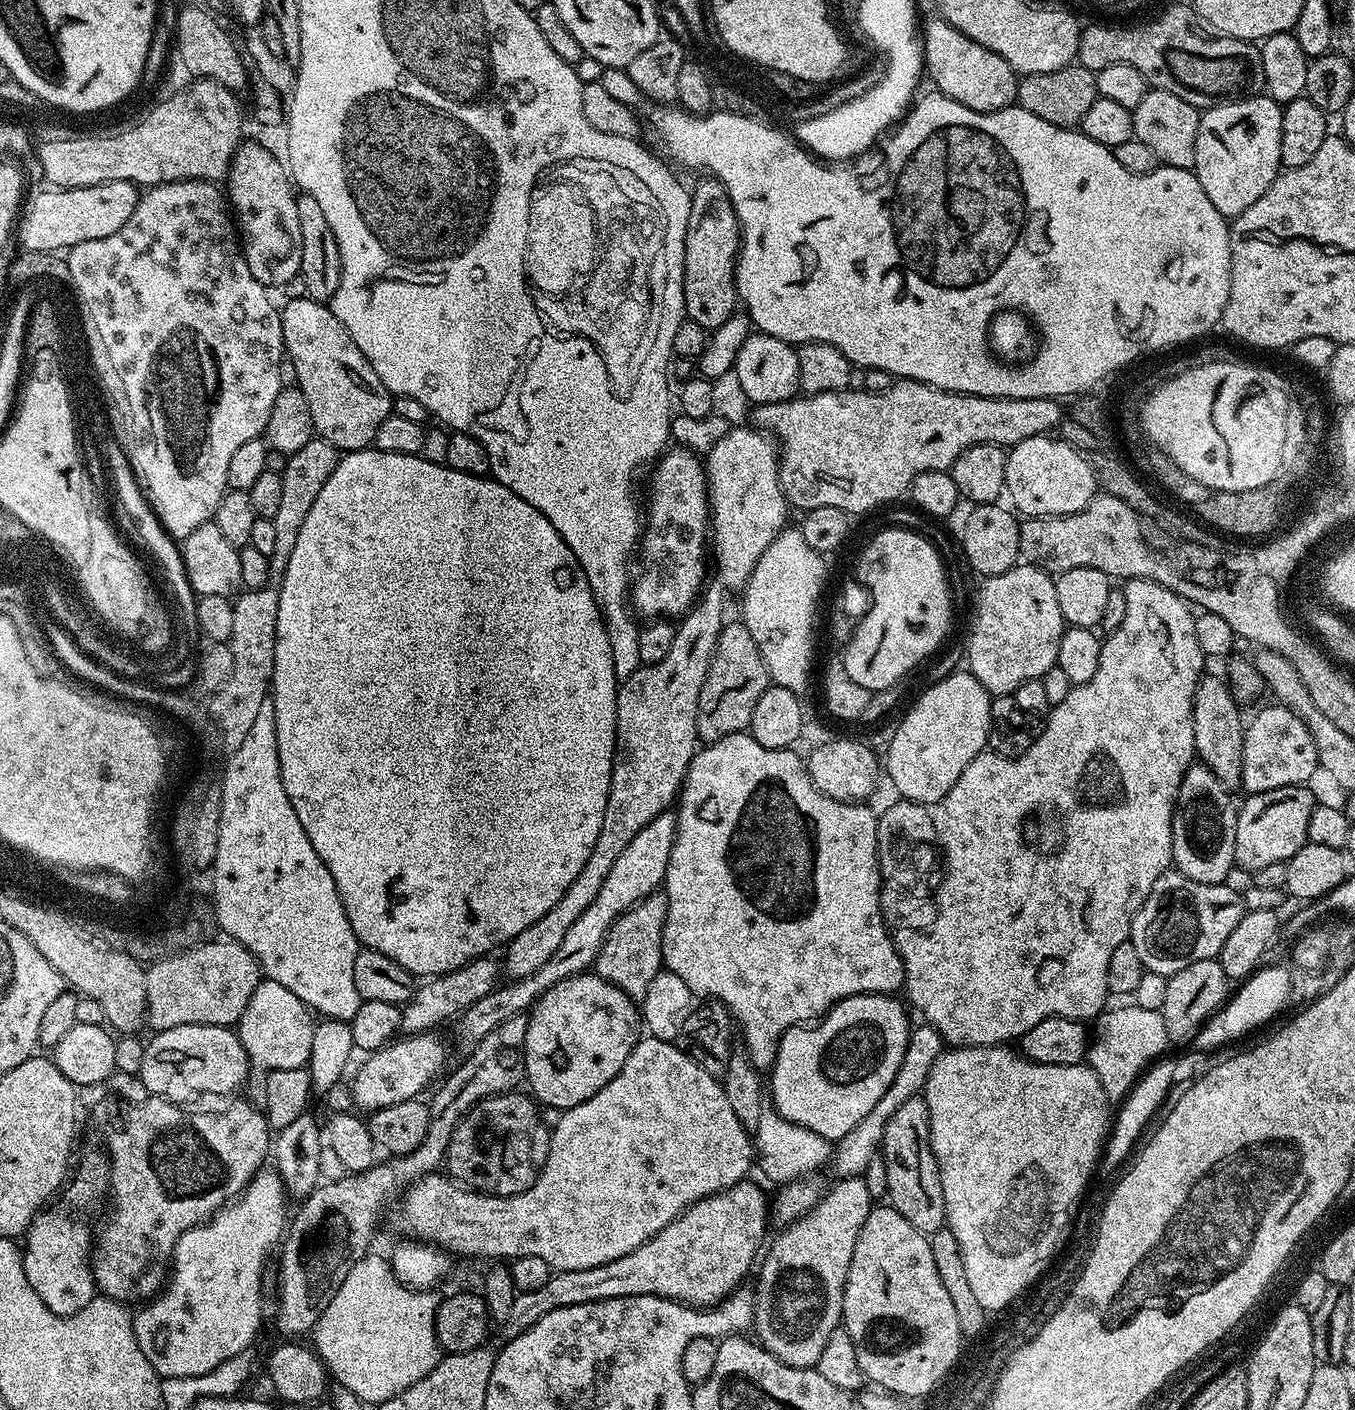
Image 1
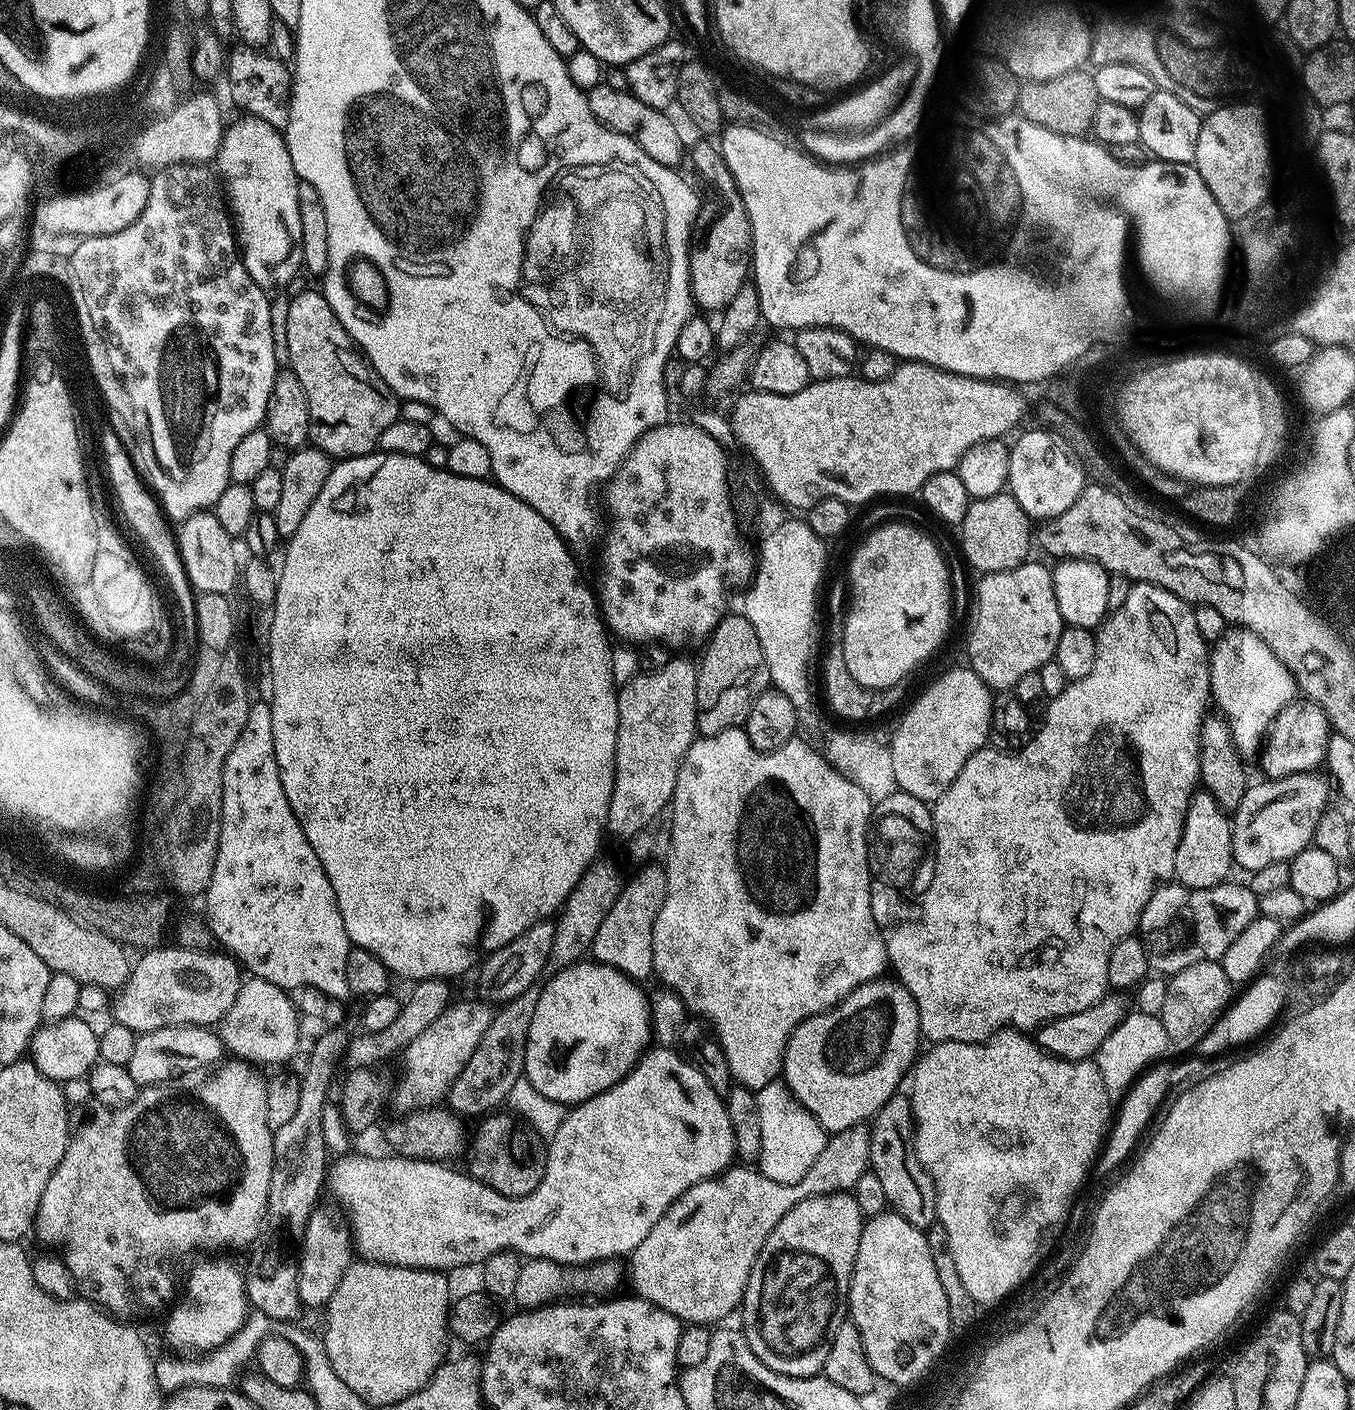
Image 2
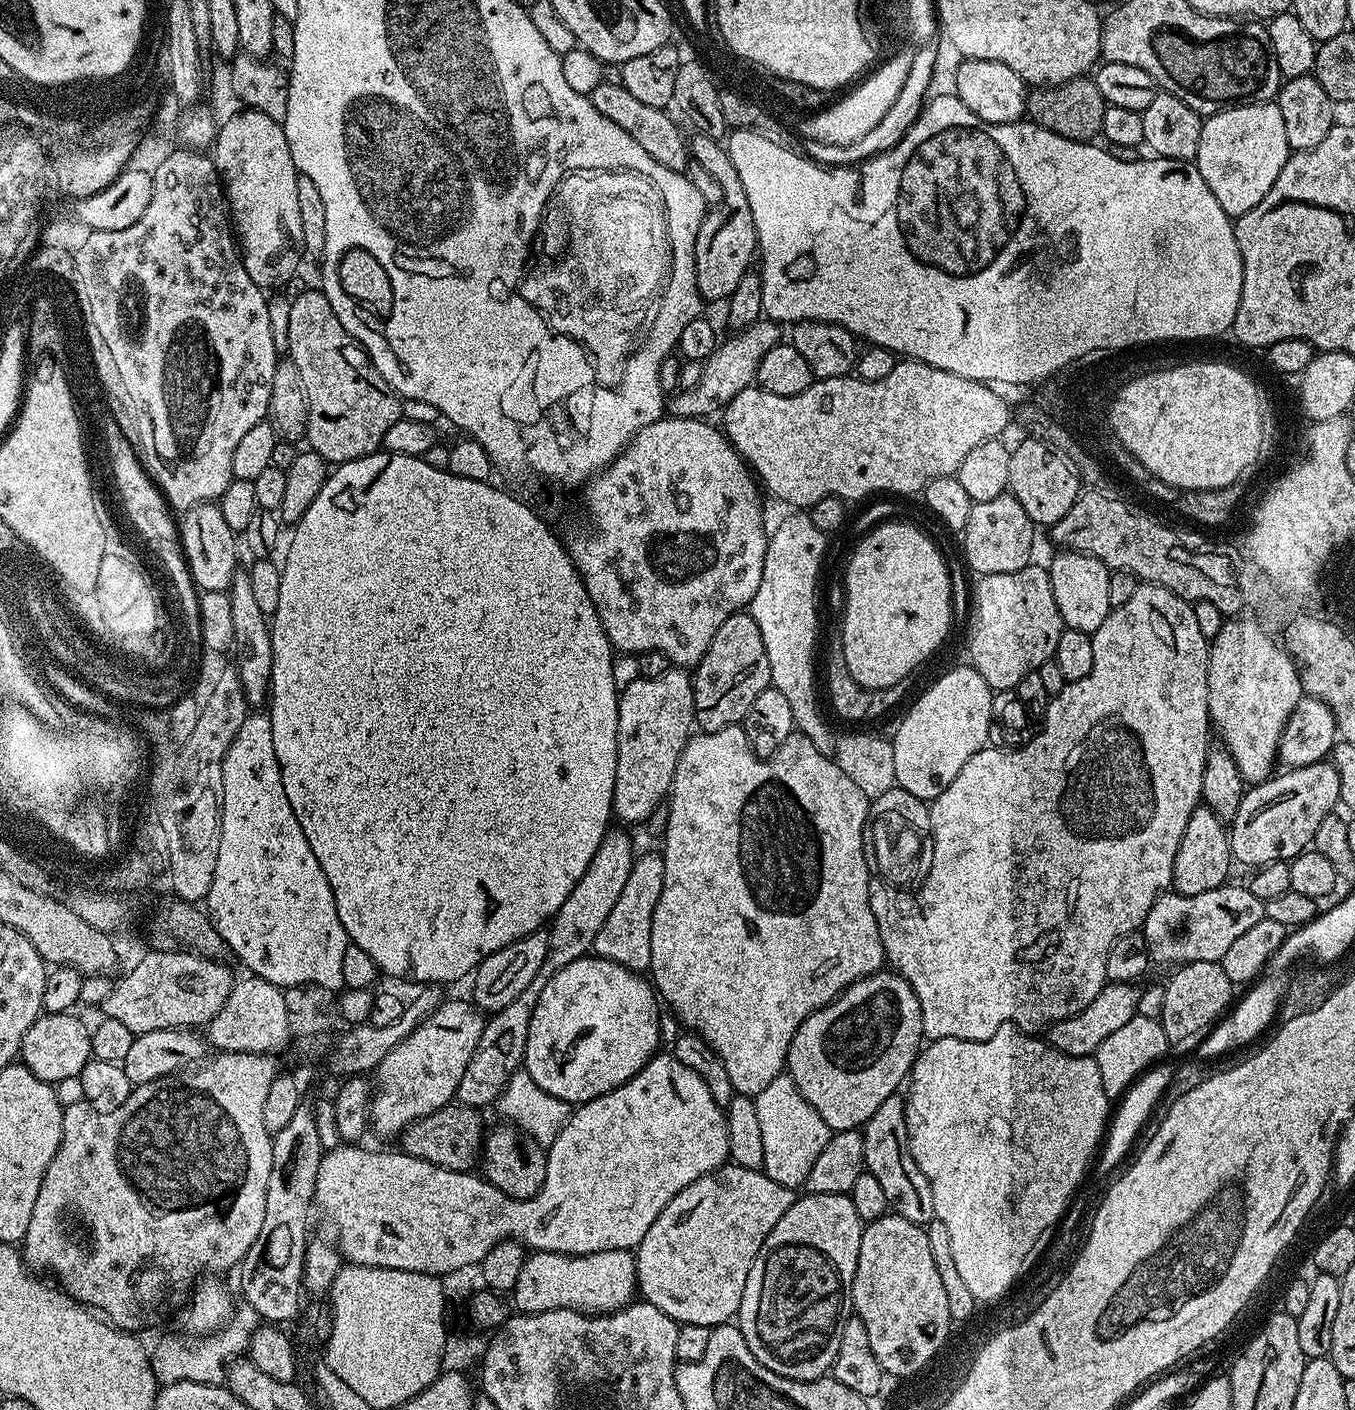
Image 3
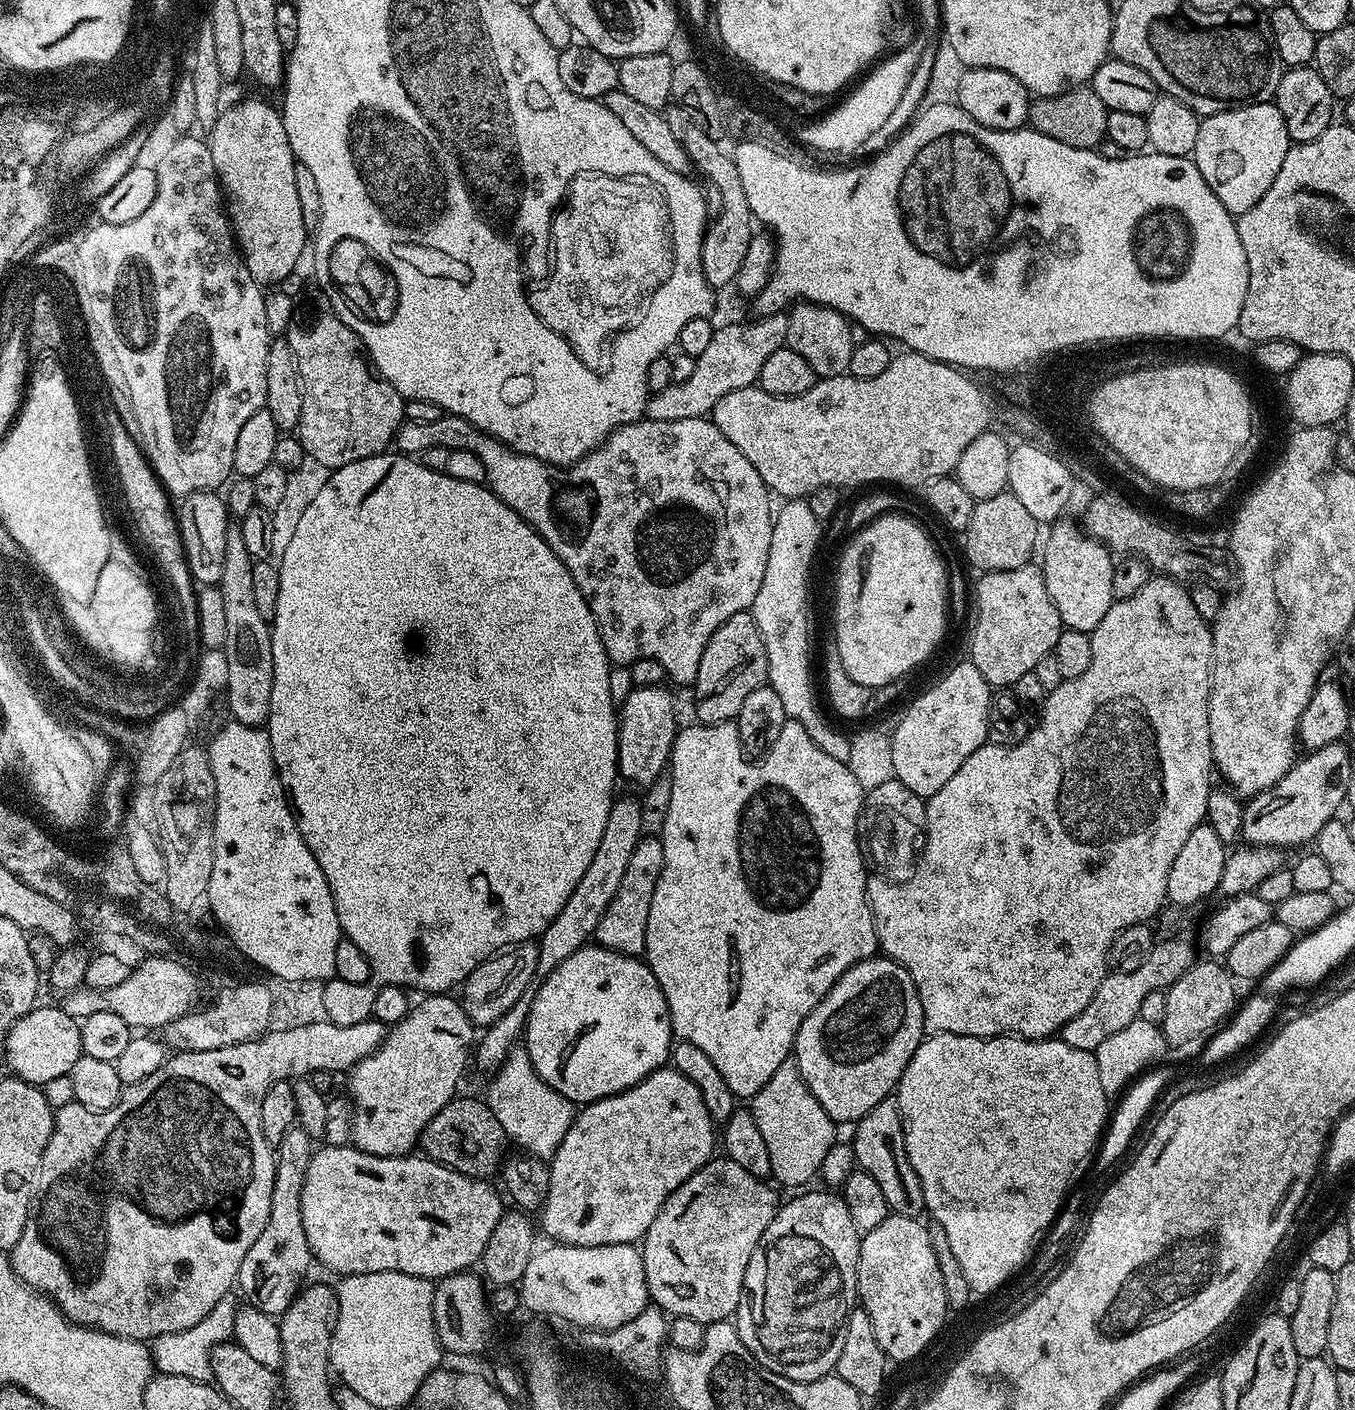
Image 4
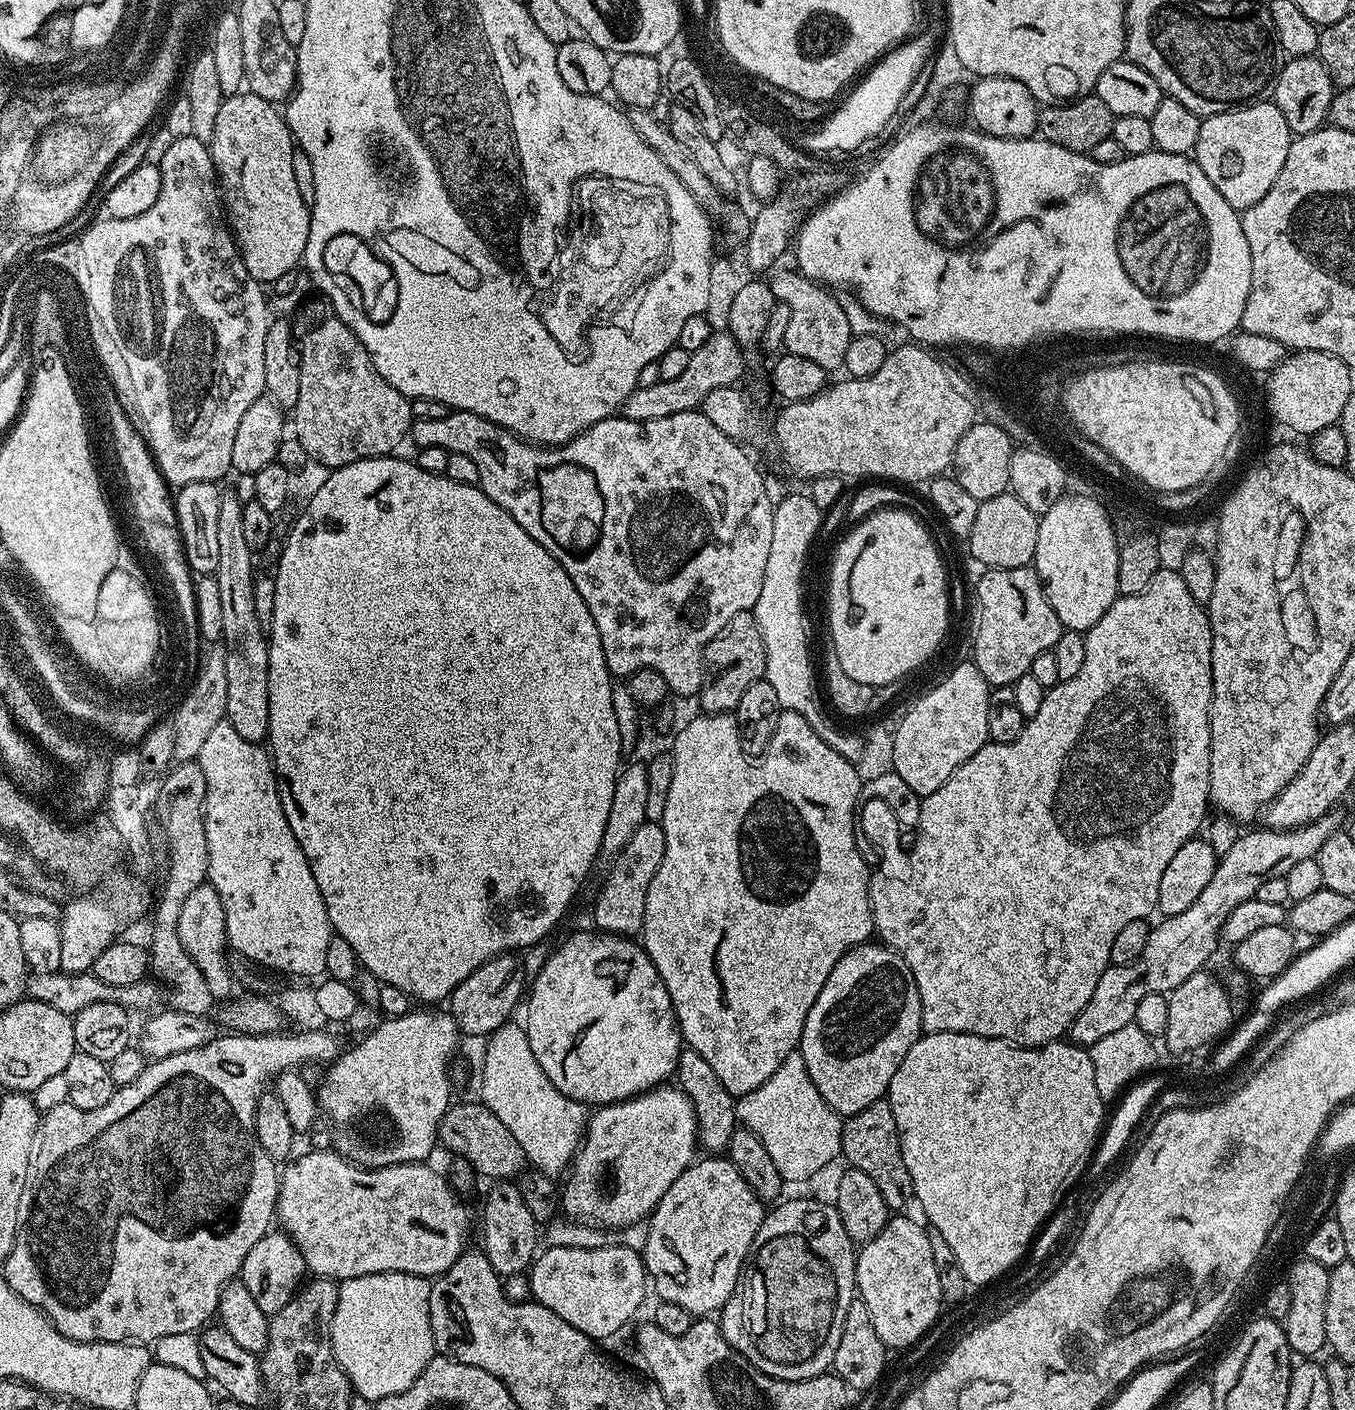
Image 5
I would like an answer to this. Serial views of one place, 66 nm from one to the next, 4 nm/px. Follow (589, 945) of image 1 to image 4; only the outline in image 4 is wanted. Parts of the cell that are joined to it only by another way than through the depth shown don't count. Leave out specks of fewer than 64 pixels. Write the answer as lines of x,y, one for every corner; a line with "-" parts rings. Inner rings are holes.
428,994
423,997
424,1000
420,1005
409,1007
406,1018
402,1018
398,1023
391,1025
390,1031
386,1039
382,1042
382,1046
378,1046
378,1050
374,1054
370,1054
366,1058
362,1058
362,1062
358,1062
347,1073
348,1089
347,1095
350,1097
352,1107
352,1138
351,1143
359,1152
365,1152
371,1156
407,1156
417,1147
420,1136
424,1132
424,1127
430,1122
430,1118
434,1118
434,1114
438,1114
438,1110
442,1110
442,1106
446,1106
457,1095
456,1087
460,1084
460,1079
464,1076
464,1067
470,1064
470,1057
474,1052
474,1036
472,1040
472,1032
474,1025
470,1022
470,1018
466,1014
463,1003
459,999
455,1000
452,994

